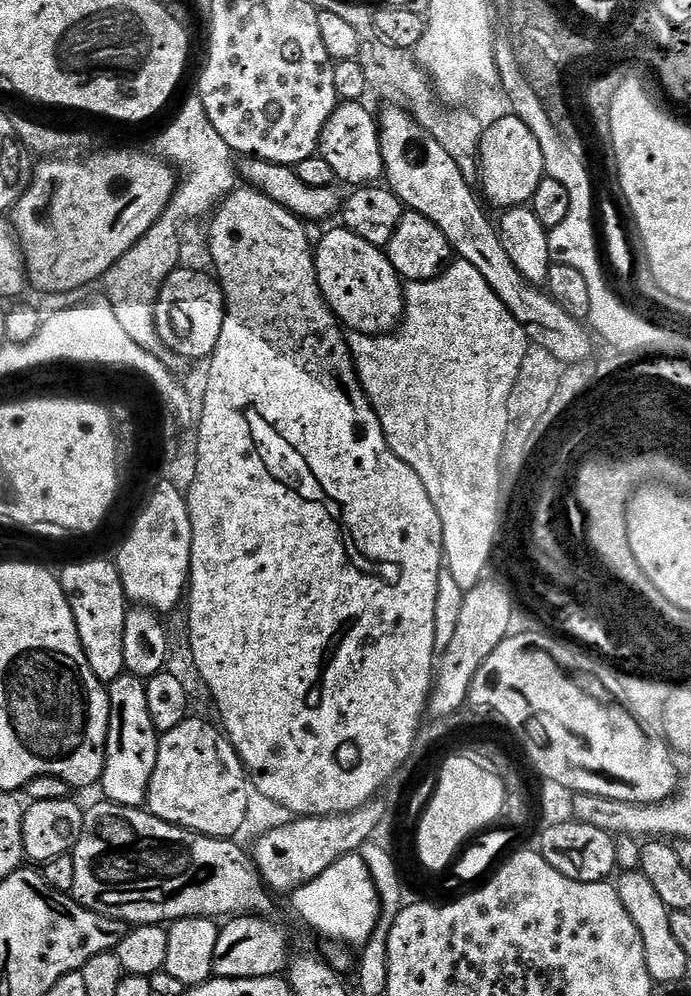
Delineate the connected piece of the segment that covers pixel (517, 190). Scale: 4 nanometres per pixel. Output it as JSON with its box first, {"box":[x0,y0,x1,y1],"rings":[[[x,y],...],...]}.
{"box":[480,115,545,210],"rings":[[[515,115],[506,116],[485,127],[480,143],[480,182],[483,199],[499,210],[525,207],[534,198],[538,182],[545,178],[541,147],[526,122]]]}

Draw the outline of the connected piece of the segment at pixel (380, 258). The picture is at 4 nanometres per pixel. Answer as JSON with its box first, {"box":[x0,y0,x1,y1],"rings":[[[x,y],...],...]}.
{"box":[314,226,405,336],"rings":[[[337,226],[333,232],[325,231],[320,244],[314,248],[314,255],[318,286],[345,329],[379,336],[391,333],[404,319],[405,285],[394,266],[390,266],[387,251],[370,246],[370,242],[362,242],[358,234]]]}

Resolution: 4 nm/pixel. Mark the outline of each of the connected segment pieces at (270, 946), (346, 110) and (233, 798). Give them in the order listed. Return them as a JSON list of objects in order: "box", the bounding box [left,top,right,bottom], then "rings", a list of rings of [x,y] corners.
[{"box":[214,914,290,980],"rings":[[[241,914],[229,919],[221,927],[218,934],[218,946],[214,946],[214,973],[225,980],[253,980],[267,976],[280,976],[290,963],[288,940],[284,932],[276,924],[271,924],[268,918],[261,918],[256,914]]]},{"box":[318,101,384,187],"rings":[[[343,101],[323,127],[320,135],[320,147],[318,154],[332,167],[333,174],[337,181],[344,181],[351,187],[366,186],[379,181],[384,175],[383,158],[380,144],[379,123],[375,113],[373,114],[364,106],[361,101]]]},{"box":[147,718,250,837],"rings":[[[186,718],[160,736],[158,762],[148,787],[147,811],[204,836],[235,837],[248,816],[250,781],[244,763],[215,723],[192,719]]]}]

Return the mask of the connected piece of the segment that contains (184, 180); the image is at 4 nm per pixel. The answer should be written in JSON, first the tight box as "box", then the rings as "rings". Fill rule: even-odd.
{"box":[102,94,238,376],"rings":[[[192,94],[181,106],[180,113],[157,138],[154,152],[159,159],[170,163],[181,172],[175,194],[158,222],[110,268],[102,278],[102,285],[104,284],[106,292],[104,298],[117,315],[121,327],[125,328],[125,333],[141,346],[142,350],[159,358],[173,375],[183,376],[182,374],[194,368],[194,364],[193,361],[174,354],[162,342],[156,322],[157,296],[169,274],[179,267],[184,224],[204,215],[207,217],[215,211],[220,202],[236,190],[238,172],[237,169],[235,172],[232,166],[232,149],[223,142],[222,134],[214,130],[214,122],[210,122],[210,114],[206,114],[206,106],[202,106],[202,98],[198,94]]]}

